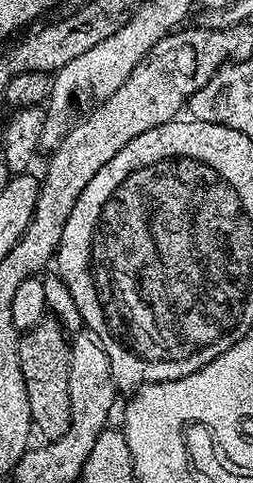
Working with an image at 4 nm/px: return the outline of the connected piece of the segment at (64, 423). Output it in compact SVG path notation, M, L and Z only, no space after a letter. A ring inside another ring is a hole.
M55 319L38 321L19 338L21 375L25 379L25 391L29 395L32 426L47 441L61 439L70 427L69 341L59 322Z

